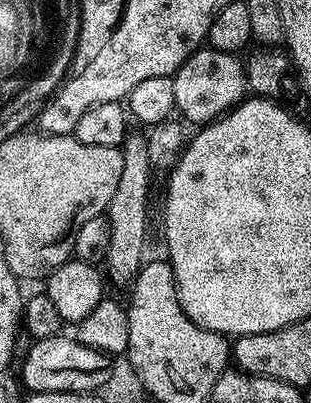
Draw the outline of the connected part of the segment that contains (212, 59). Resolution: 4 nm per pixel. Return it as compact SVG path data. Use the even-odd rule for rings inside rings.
M212 48L196 50L171 77L175 88L176 113L196 124L208 124L228 114L233 107L245 101L249 90L244 61L237 54Z

